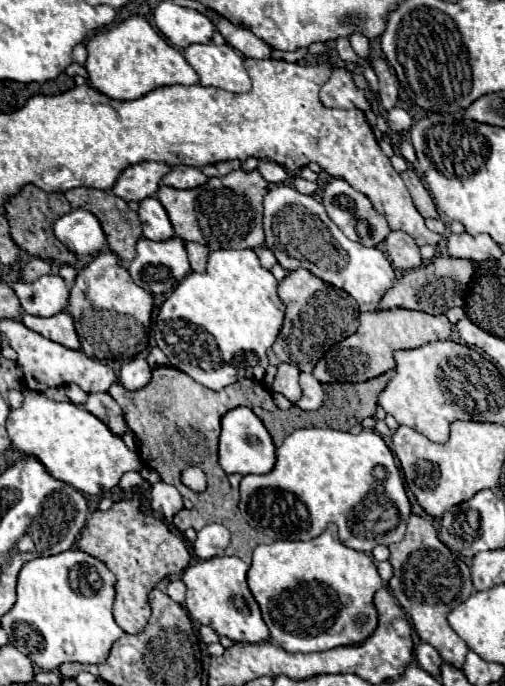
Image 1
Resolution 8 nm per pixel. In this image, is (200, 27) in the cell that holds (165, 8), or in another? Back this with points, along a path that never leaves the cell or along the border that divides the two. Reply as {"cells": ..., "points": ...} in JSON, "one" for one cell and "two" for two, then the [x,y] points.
{"cells":"one","points":[[186,20],[193,34]]}

